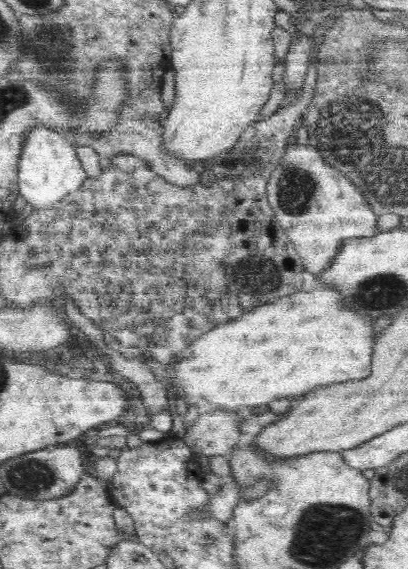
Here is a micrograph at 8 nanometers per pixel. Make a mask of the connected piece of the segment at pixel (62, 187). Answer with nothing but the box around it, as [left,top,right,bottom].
[18,127,88,210]

